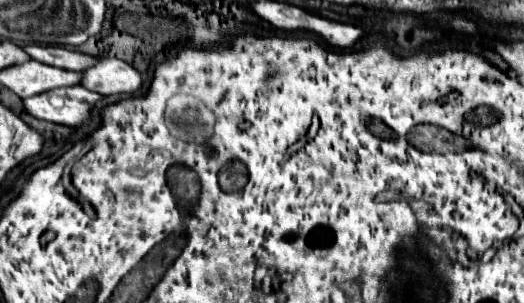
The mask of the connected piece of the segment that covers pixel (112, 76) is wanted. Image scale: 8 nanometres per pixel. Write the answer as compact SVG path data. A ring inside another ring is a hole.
M98 55L98 63L84 69L80 85L100 95L132 95L140 89L142 77L128 63L116 57Z

